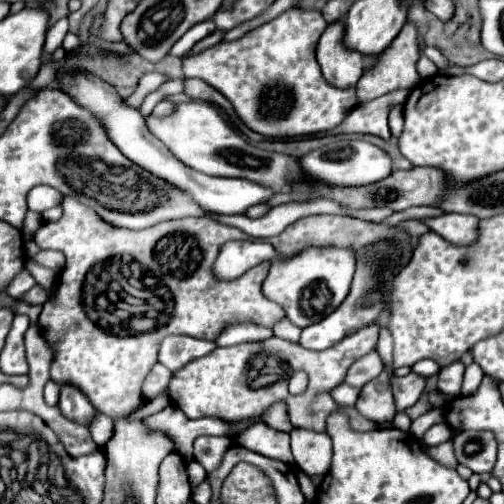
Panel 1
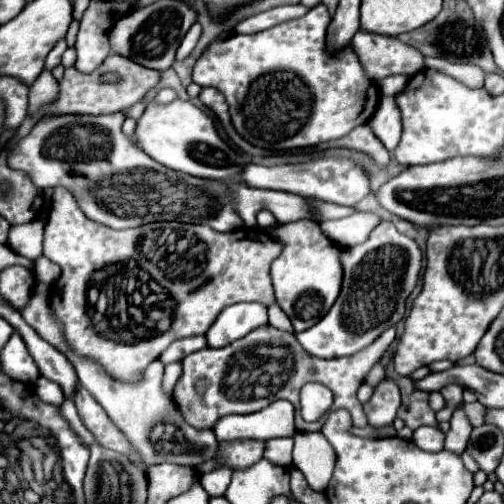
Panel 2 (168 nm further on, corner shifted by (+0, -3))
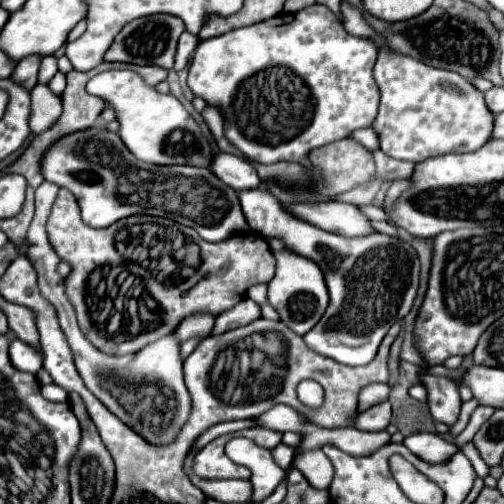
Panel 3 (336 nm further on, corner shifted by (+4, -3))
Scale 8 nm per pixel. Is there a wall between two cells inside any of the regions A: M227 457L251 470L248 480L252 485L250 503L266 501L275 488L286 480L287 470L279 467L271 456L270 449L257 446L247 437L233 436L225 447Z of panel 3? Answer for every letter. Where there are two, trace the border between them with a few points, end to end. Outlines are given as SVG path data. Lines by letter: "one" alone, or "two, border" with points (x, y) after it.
A: one

